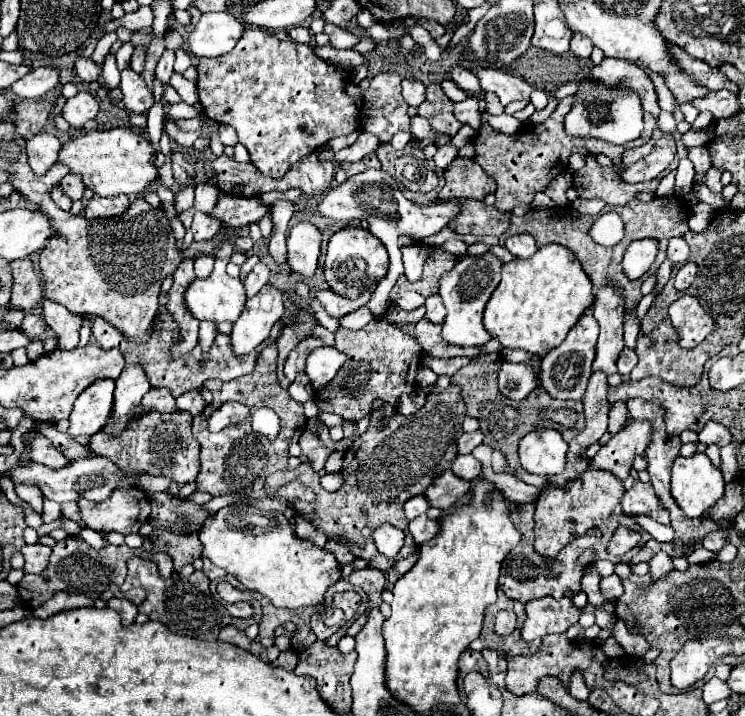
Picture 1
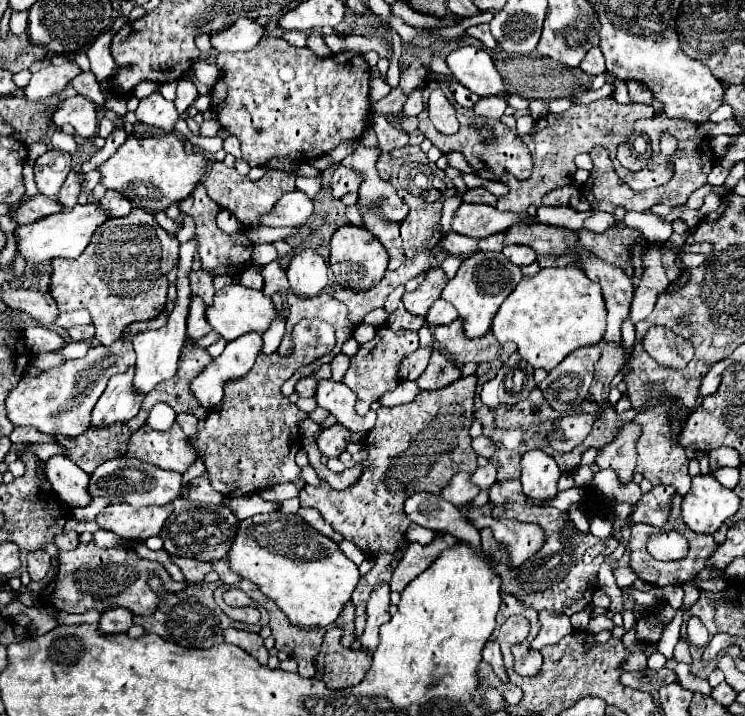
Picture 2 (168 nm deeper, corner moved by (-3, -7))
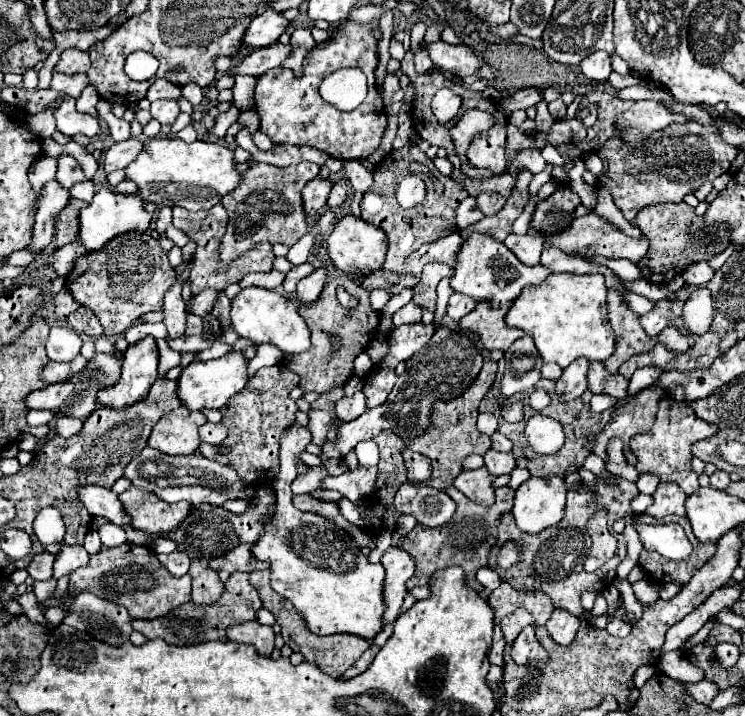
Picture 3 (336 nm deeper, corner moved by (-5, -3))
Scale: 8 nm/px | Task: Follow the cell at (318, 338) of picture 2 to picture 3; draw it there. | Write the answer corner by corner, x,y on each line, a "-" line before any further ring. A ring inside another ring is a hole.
273,365
273,367
263,367
257,371
253,381
239,391
239,395
233,395
225,407
221,407
223,415
223,425
229,429
229,437
225,443
229,443
231,451
229,455
219,455
217,445
207,445
203,443
199,447
199,453
207,455
209,459
233,465
239,473
239,477
247,483
257,483
263,475
275,467
279,469
279,439
283,431
295,421
295,411
297,405
289,397
291,389
299,385
299,375
289,371
283,365

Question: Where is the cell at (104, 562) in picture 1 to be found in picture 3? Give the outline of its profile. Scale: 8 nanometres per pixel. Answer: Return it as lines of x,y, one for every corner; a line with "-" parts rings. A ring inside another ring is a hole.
125,543
115,549
101,547
97,555
91,555
89,565
79,567
77,571
71,573
69,591
75,595
83,589
107,601
125,605
133,619
155,619
155,617
165,617
175,607
191,601
191,575
173,577
159,563
151,547

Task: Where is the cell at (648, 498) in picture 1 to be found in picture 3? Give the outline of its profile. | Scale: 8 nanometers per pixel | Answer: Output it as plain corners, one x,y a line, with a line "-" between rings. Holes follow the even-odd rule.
659,483
653,493
653,505
645,511
655,519
663,519
667,515
685,515
685,499
687,493
675,483

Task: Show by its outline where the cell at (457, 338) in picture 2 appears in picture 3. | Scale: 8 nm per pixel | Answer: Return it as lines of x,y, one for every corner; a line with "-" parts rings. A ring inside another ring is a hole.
479,301
477,307
459,321
459,327
479,335
483,347
487,347
491,351
495,351
495,349
507,351
515,339
525,335
523,331
519,331
515,327
507,327
505,315
507,315
509,307
511,307
511,303
507,307
493,309
491,303

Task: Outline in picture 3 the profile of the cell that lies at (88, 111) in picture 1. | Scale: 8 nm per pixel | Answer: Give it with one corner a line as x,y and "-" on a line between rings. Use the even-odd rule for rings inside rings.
69,95
63,97
59,109
55,111
55,119
57,119
57,131
61,131
67,137
81,133
93,139
99,133
99,121
87,113
79,113
75,109
75,99

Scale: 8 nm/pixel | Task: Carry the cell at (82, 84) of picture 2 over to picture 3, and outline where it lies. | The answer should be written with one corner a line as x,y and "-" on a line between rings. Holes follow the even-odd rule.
53,71
53,81
51,81
51,89
61,91
65,95
71,97
79,97
81,91
87,87
87,75
85,73
75,73
75,75
63,75
63,73
55,73

